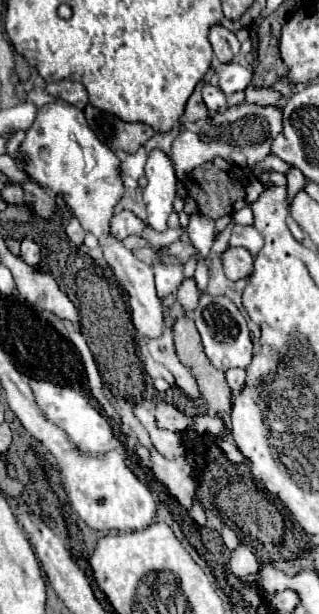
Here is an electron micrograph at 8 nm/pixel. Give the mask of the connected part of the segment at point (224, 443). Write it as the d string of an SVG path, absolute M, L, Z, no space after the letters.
M214 439L214 442L221 448L230 461L241 463L245 459L241 451L230 439Z

